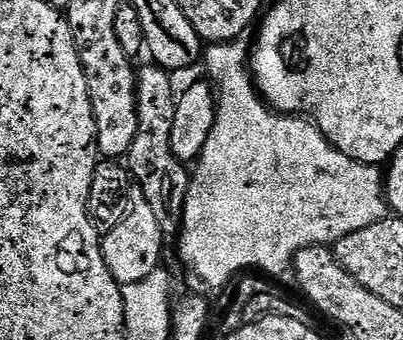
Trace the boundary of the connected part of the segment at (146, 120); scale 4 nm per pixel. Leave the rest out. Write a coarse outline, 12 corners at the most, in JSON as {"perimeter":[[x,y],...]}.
{"perimeter":[[139,66],[125,155],[164,232],[180,229],[189,170],[170,143],[177,89]]}

